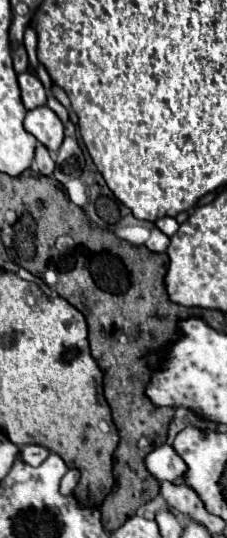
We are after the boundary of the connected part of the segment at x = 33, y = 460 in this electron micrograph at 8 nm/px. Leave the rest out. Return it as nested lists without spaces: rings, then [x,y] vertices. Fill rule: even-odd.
[[[37,444],[23,446],[23,450],[21,450],[21,460],[25,460],[31,466],[39,466],[47,456],[49,456],[49,450],[43,446],[37,446]]]

